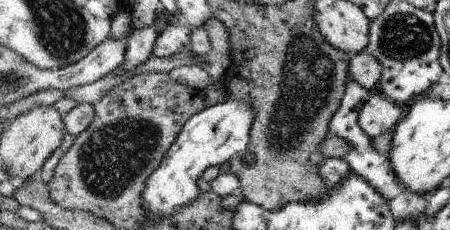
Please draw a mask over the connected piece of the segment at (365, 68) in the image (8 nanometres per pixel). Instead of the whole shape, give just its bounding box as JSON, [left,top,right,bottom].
[348,49,382,91]

